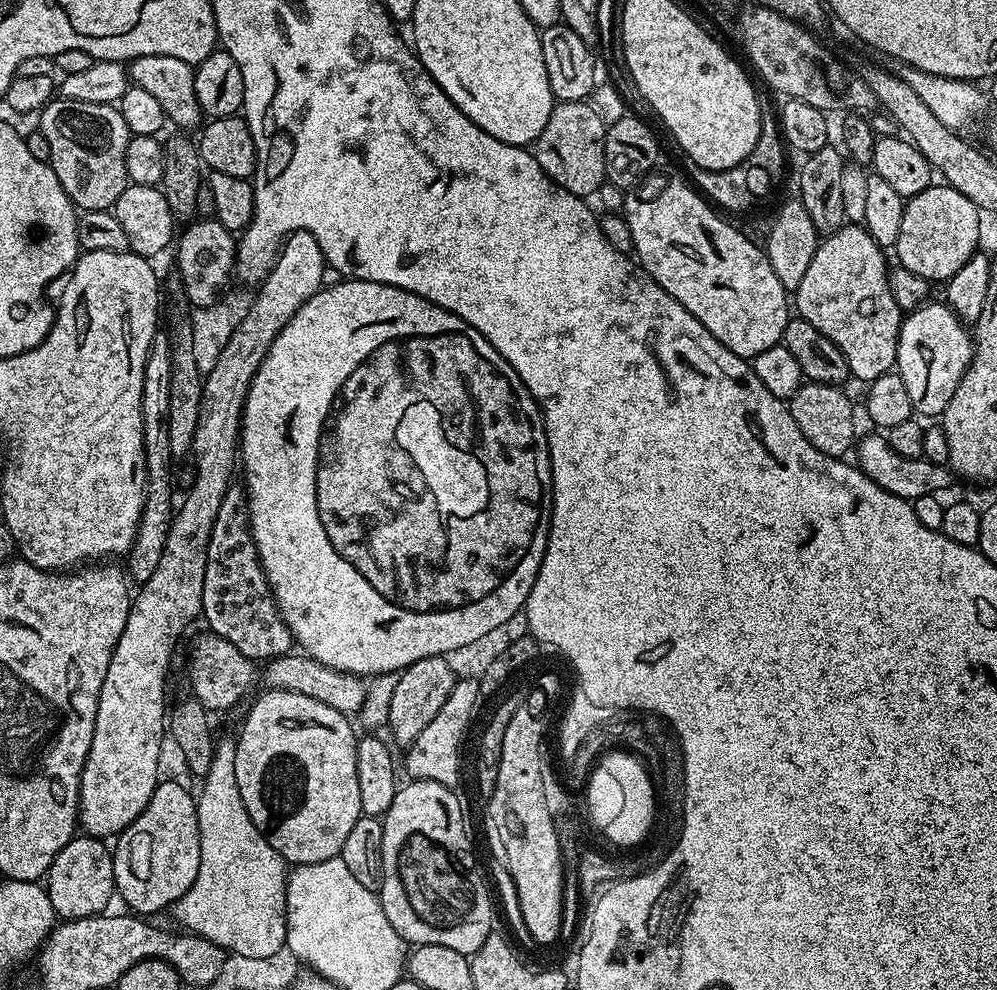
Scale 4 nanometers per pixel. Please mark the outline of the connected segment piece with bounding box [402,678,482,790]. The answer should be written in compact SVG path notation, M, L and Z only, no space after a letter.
M457 679L450 698L446 698L446 702L442 702L442 710L438 710L438 714L434 714L430 726L426 726L426 730L422 730L422 734L418 734L418 738L414 738L414 742L407 745L405 752L408 753L404 756L404 764L402 760L402 768L403 771L405 768L409 772L407 775L411 779L429 780L453 790L459 789L460 743L463 742L464 731L467 730L468 723L472 720L476 699L481 699L481 696L479 679Z

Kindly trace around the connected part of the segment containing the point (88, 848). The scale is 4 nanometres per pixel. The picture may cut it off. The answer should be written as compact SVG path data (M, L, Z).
M87 834L77 835L54 858L48 867L46 887L48 897L57 917L64 920L81 920L87 916L98 916L114 900L114 866L112 852L103 839Z

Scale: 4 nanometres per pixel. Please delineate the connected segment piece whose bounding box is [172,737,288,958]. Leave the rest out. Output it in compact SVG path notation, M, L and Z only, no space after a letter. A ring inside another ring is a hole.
M235 737L215 743L215 758L203 777L202 790L197 795L196 813L199 826L199 868L194 885L172 907L172 914L193 935L214 942L227 953L248 958L268 958L287 945L285 932L286 886L288 864L255 826L242 802L234 771Z

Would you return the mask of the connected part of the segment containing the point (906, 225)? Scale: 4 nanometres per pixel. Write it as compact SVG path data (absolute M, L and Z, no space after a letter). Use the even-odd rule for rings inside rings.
M943 182L933 183L931 188L922 190L922 194L907 197L902 214L902 230L898 230L894 245L894 253L900 259L897 260L899 267L910 270L929 282L947 282L978 251L978 216L979 208L974 206L974 202L970 202L970 198L966 198L966 194L958 194L958 190Z

